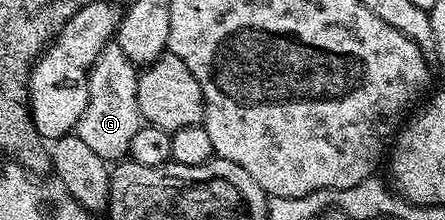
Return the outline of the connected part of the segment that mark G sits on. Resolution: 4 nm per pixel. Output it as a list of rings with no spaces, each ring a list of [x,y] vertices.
[[[115,42],[109,43],[102,50],[102,54],[92,64],[92,69],[88,72],[88,105],[82,118],[76,124],[74,132],[75,135],[82,138],[82,142],[86,142],[86,146],[90,146],[90,150],[94,150],[94,154],[98,154],[98,158],[109,162],[123,161],[128,156],[130,142],[134,139],[134,134],[138,134],[138,130],[142,127],[138,110],[137,75],[137,65],[132,64],[130,58],[126,58],[126,54]]]

